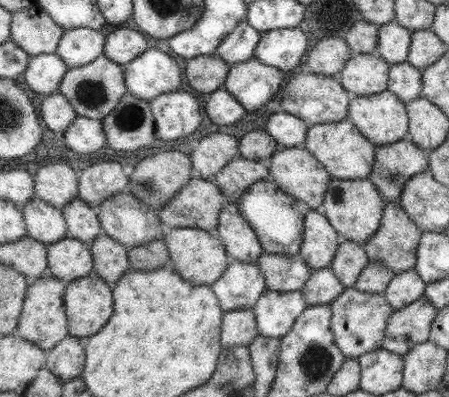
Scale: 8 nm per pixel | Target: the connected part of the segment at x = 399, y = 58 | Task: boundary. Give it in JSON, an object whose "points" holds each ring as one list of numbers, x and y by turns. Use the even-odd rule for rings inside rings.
{"points":[[391,22,382,25,380,28,380,40,378,48,372,53,384,57,390,64,400,64,408,61,410,48,412,47,411,33,407,28,399,23]]}

